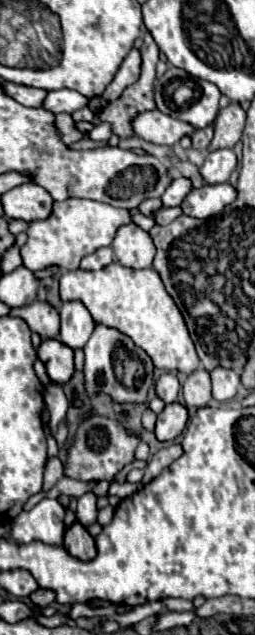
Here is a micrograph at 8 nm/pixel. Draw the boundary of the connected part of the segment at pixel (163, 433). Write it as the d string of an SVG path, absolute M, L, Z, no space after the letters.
M169 403L157 417L155 435L159 441L173 441L187 425L187 409L179 403Z

